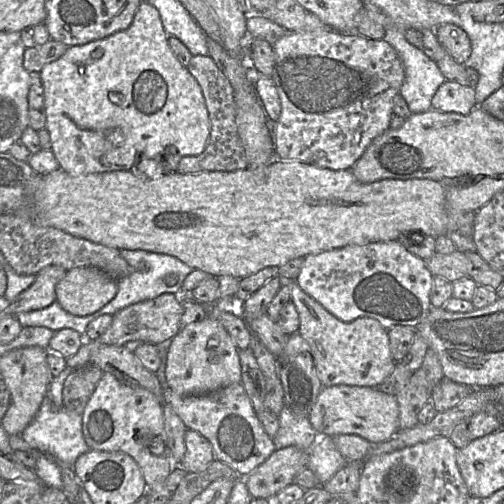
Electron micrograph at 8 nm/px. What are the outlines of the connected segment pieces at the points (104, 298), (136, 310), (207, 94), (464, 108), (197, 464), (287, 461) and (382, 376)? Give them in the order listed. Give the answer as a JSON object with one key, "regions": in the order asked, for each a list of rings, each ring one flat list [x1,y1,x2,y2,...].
{"regions":[[[96,267,73,268,55,287,56,301,75,316,97,312,116,296,117,291,118,280]],[[164,293,160,296,129,305,113,315,113,321,105,333,94,340,105,345,124,346,129,341,160,344,173,339,182,328,181,317,185,310,182,296]],[[194,55,186,66,198,82,209,114,210,132,204,151,196,156,185,156,179,161,176,172,194,174,203,171,235,171,246,169,248,161,236,124,236,106,232,86,209,55]],[[449,80,438,88,431,101,433,110,464,115,469,114,477,106,474,87]],[[192,429,186,430,184,440,185,453,180,466,187,473,204,471,215,460,211,443]],[[296,446,276,449,262,464,244,478,252,498,267,499,294,482,296,474,307,468,309,451]],[[295,280,284,282,291,285,291,301,299,314,298,333,308,345,323,387,334,385,378,387,391,374,396,362,391,354,388,331,376,319,359,317,350,322,342,321,304,292]]]}

